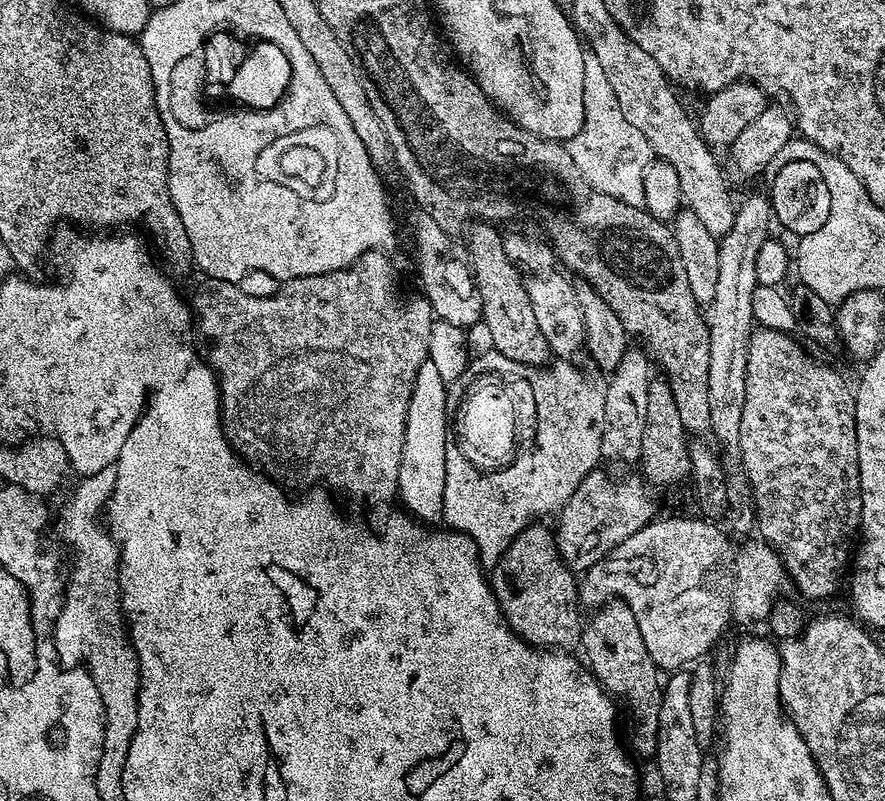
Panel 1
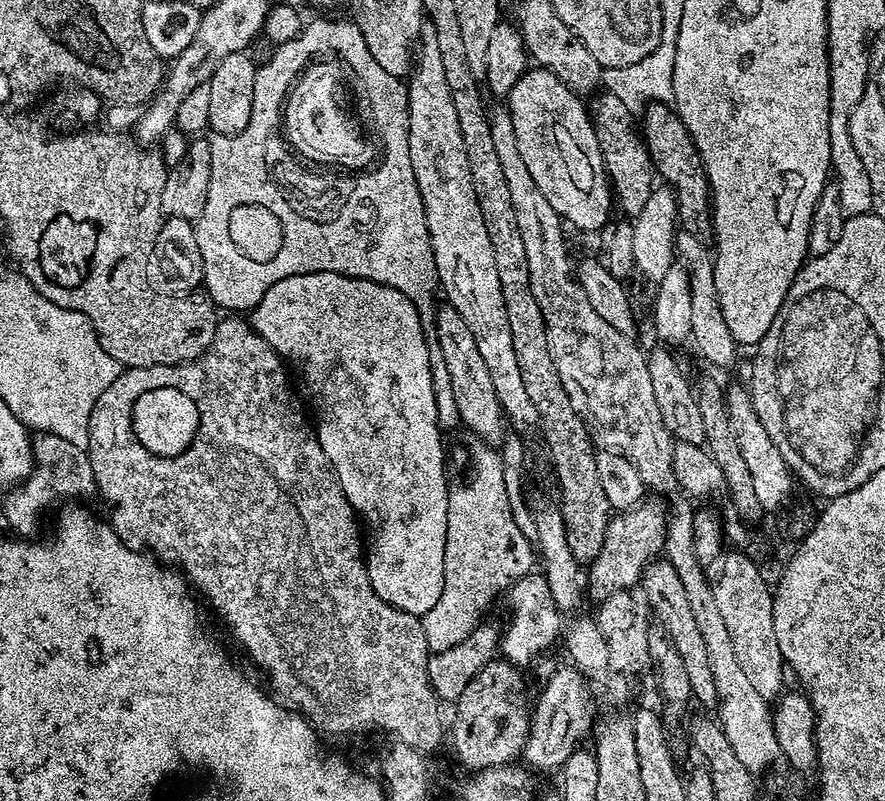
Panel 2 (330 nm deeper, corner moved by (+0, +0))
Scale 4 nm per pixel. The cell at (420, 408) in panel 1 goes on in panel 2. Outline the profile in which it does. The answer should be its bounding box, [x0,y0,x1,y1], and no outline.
[250,272,450,618]

